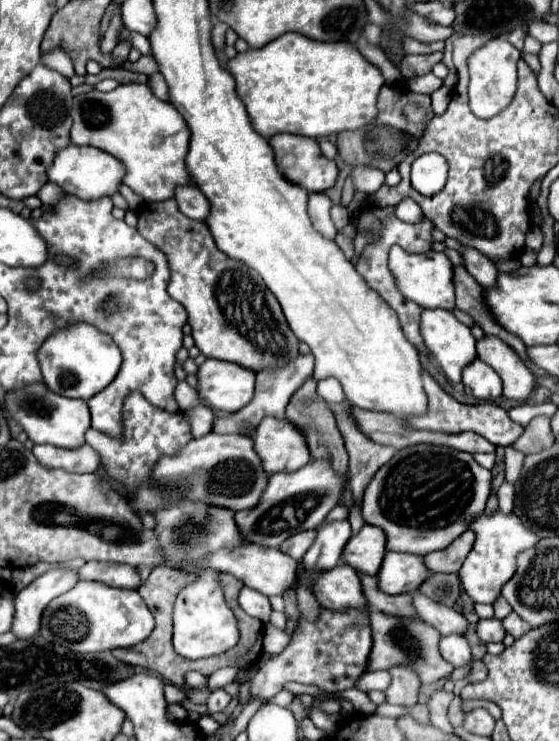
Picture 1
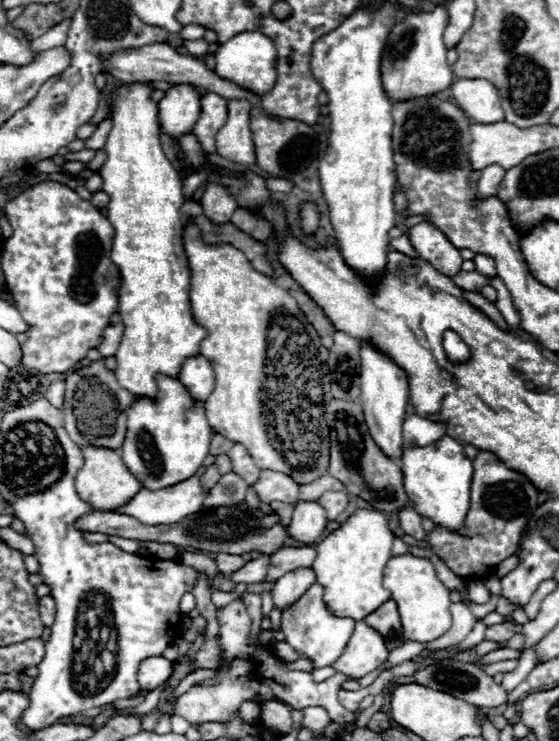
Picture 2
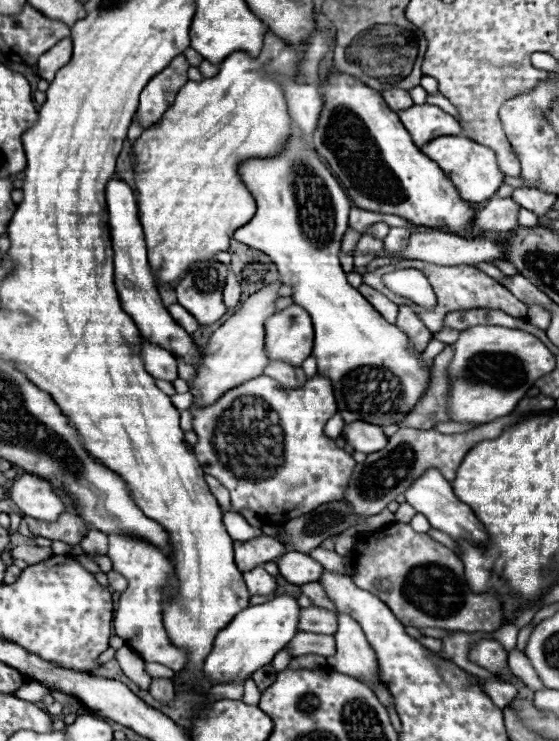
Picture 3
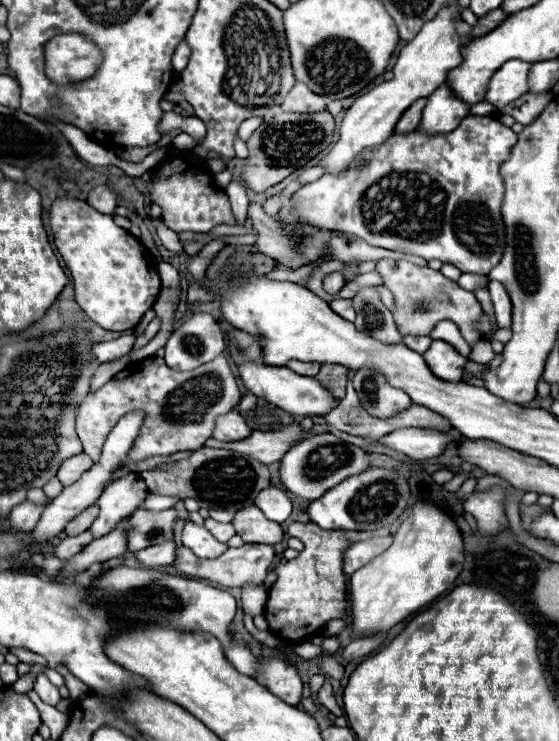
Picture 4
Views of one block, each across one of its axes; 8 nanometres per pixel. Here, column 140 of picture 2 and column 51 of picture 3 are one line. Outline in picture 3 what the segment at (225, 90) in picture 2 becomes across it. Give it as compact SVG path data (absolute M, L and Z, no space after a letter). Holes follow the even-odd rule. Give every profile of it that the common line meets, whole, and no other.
M64 38L64 42L58 42L56 46L52 46L52 50L48 50L48 54L38 58L38 74L44 80L52 80L54 74L70 60L72 56L72 40Z

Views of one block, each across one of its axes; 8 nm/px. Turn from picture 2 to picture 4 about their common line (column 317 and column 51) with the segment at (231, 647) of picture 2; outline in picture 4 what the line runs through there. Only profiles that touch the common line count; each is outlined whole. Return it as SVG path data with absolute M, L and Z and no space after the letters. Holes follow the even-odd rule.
M38 674L36 682L34 682L34 690L38 692L38 696L50 704L50 706L56 706L60 702L60 694L58 694L58 688L44 676L44 674Z

